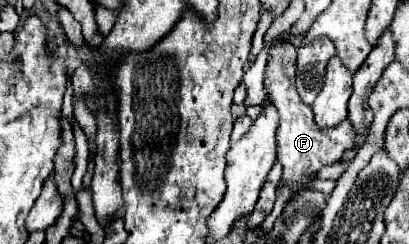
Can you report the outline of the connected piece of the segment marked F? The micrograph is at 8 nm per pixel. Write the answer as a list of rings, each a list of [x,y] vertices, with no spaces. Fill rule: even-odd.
[[[274,38],[270,42],[270,56],[268,56],[266,74],[264,74],[264,90],[266,90],[266,100],[270,100],[270,104],[274,104],[280,114],[278,162],[282,162],[282,166],[284,166],[284,178],[282,178],[280,186],[292,184],[292,182],[308,182],[314,172],[340,160],[344,150],[348,150],[348,148],[358,150],[368,136],[368,134],[362,134],[362,136],[356,134],[354,128],[350,128],[348,120],[344,120],[342,124],[336,124],[334,128],[318,128],[314,124],[312,108],[306,106],[296,92],[294,76],[296,76],[294,44],[284,38]]]

